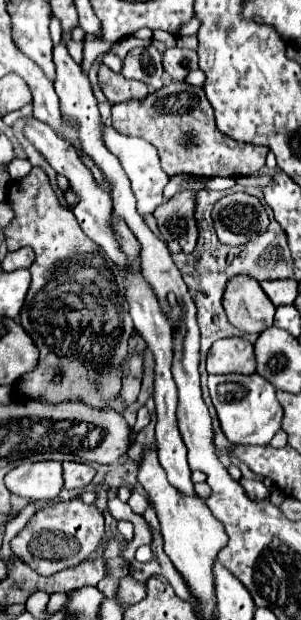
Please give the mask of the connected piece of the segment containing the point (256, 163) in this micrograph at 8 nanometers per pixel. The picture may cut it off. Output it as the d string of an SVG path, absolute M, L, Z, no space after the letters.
M173 81L143 101L125 101L113 105L113 127L131 137L141 137L153 143L159 151L161 167L167 175L197 175L197 177L239 177L259 173L265 165L267 147L239 143L223 135L211 111L211 103L201 87Z

